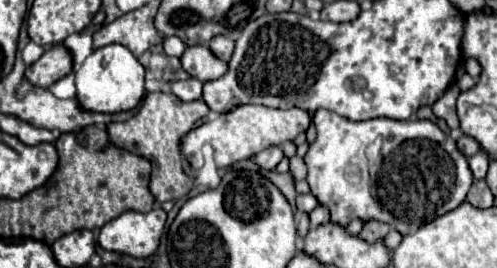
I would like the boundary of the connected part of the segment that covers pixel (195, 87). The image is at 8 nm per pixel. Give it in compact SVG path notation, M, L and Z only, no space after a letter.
M197 78L171 80L171 82L169 82L169 88L171 88L171 92L173 92L177 98L181 98L183 102L193 102L193 100L199 100L199 98L201 98L203 84L201 84Z

